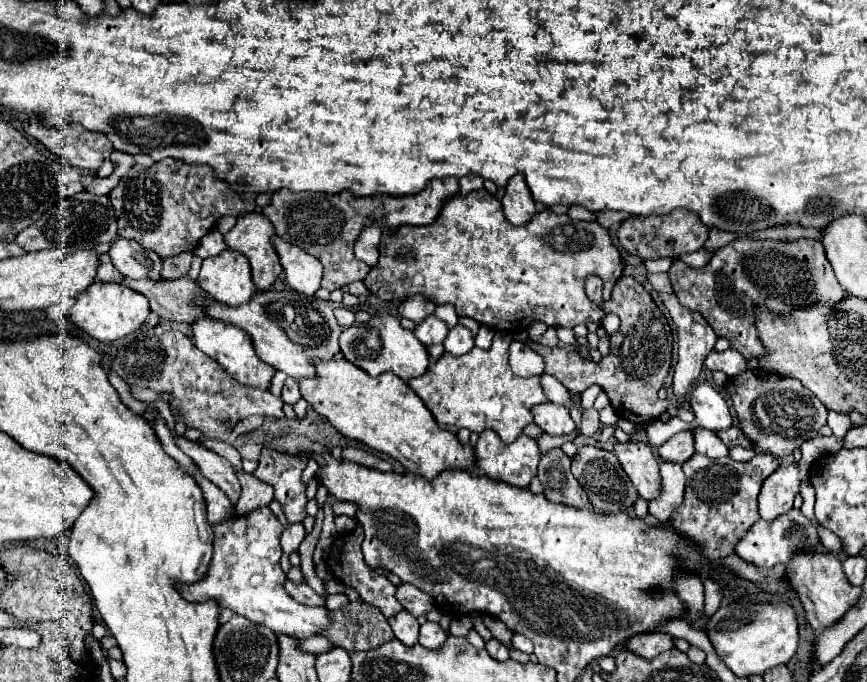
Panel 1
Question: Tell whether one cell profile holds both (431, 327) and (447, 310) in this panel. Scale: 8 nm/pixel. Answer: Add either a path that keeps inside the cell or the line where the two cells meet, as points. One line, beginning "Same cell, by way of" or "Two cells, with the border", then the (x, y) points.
Two cells, with the border (435, 314), (439, 319), (441, 319), (441, 321), (445, 322), (445, 325), (449, 326), (450, 330)

